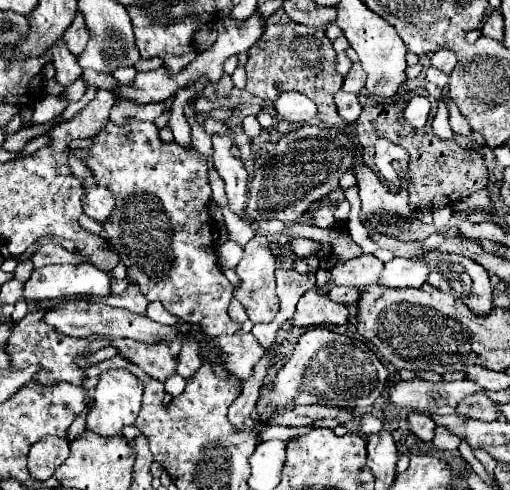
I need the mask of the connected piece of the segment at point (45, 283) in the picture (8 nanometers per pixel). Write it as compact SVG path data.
M54 264L36 268L24 284L26 302L72 294L110 296L110 276L92 264Z

